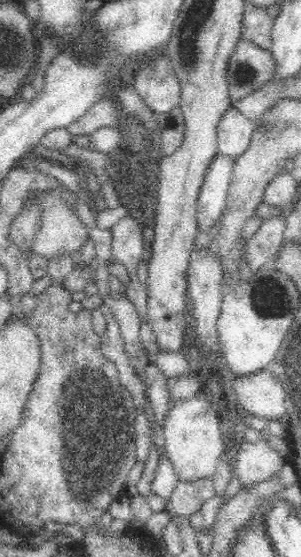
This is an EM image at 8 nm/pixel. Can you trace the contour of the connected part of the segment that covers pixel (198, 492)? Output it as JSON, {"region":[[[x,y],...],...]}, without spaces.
{"region":[[[211,478],[195,480],[194,482],[179,482],[173,491],[166,507],[177,516],[190,518],[199,512],[202,505],[216,496]]]}

